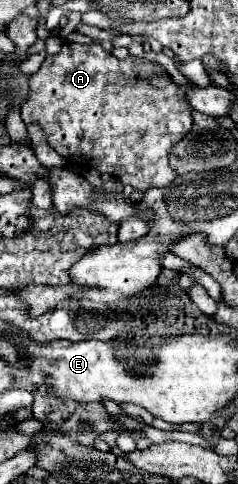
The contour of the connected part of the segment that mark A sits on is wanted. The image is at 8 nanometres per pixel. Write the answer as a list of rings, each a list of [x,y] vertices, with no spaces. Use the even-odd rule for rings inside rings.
[[[66,42],[60,52],[48,56],[32,76],[32,102],[24,102],[22,120],[26,124],[38,124],[44,130],[48,146],[62,158],[84,168],[96,168],[102,174],[112,174],[120,178],[120,182],[134,186],[134,190],[144,192],[148,188],[170,186],[176,178],[168,166],[168,150],[172,142],[182,138],[188,126],[192,126],[192,106],[188,102],[188,86],[176,84],[162,64],[158,64],[156,70],[146,58],[128,56],[118,60],[98,44]]]

